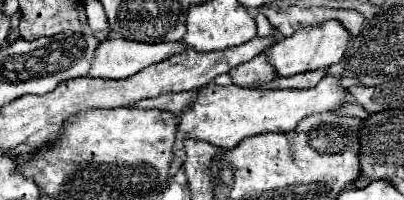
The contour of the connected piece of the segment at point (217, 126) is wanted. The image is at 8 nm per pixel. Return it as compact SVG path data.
M325 76L323 82L319 82L315 88L277 90L277 92L267 92L261 88L209 84L197 90L197 98L191 104L191 110L185 110L179 116L177 132L183 134L183 138L203 140L215 144L217 148L231 150L247 136L265 134L265 132L289 132L305 116L311 116L315 112L335 110L347 100L349 94L339 86L339 78L335 76Z

